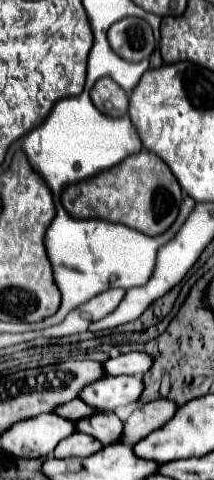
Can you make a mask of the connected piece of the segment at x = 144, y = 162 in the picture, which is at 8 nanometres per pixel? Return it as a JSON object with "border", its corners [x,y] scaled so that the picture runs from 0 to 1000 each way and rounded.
{"border":[[[664,313],[439,371],[318,388],[290,404],[290,425],[346,454],[467,454],[579,467],[682,492],[738,492],[813,467],[850,425],[850,392],[766,333]]]}

